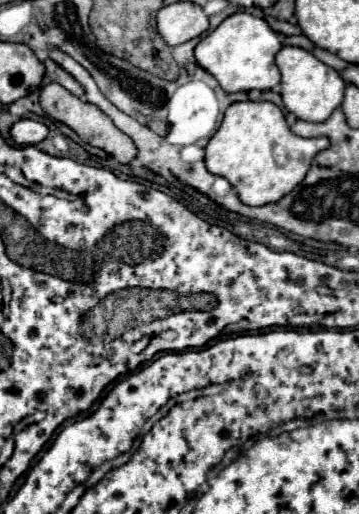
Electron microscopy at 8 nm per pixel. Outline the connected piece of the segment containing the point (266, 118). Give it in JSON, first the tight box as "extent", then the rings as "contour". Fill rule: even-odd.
{"extent":[205,101,329,207],"contour":[[[269,101],[233,103],[223,123],[205,147],[205,165],[211,173],[225,177],[245,205],[259,207],[275,203],[293,191],[311,167],[313,157],[329,147],[329,137],[303,139],[291,133],[283,111]]]}

